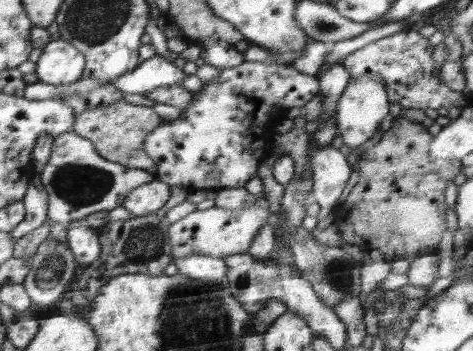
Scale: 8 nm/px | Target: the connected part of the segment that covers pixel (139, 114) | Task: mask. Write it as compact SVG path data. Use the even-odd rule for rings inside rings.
M124 100L109 106L99 106L81 113L75 119L72 130L83 138L91 140L94 149L107 160L118 162L131 168L146 169L156 174L156 164L145 149L147 135L164 121L152 108L128 104Z

